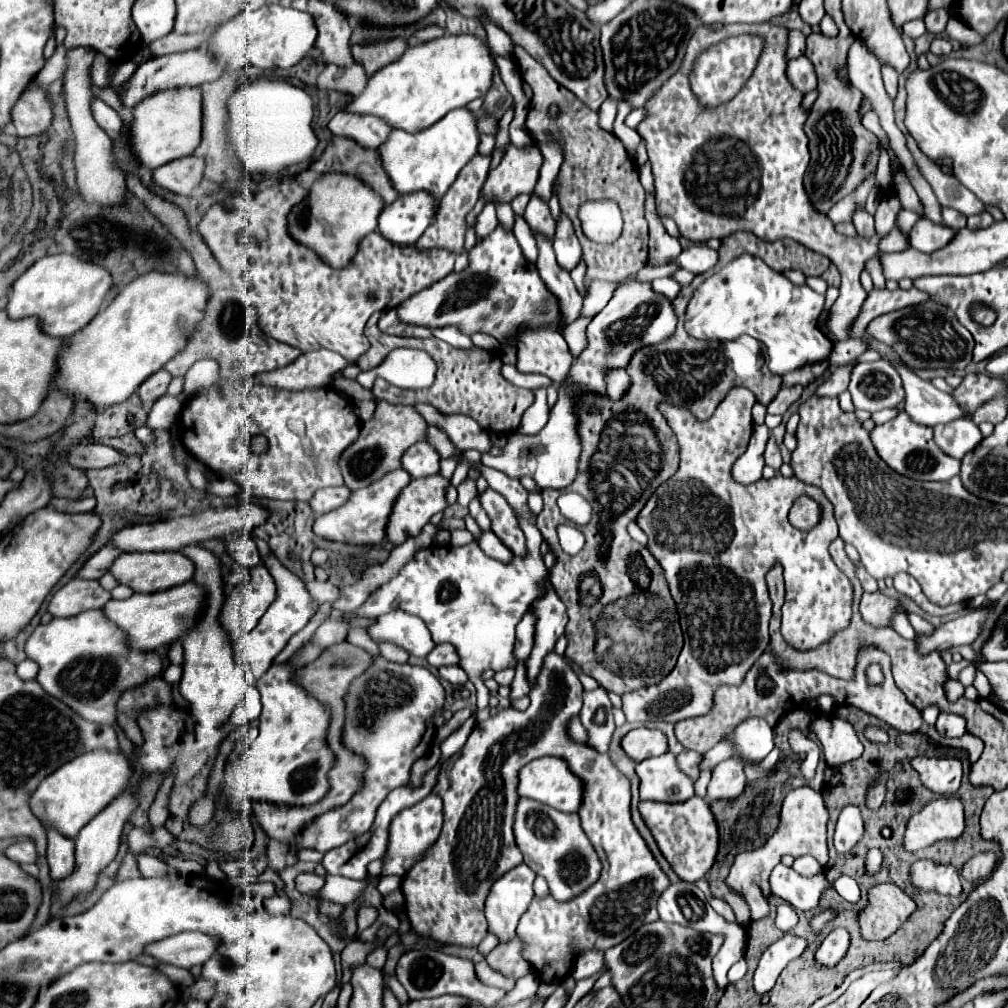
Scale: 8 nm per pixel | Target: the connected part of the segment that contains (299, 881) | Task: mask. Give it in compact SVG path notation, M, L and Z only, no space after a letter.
M301 873L295 879L297 890L306 895L310 895L310 893L318 893L324 883L325 877L310 873Z

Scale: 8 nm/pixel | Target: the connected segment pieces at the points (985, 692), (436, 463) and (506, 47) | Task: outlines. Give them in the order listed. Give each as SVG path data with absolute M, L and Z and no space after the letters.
M978 673L978 675L976 675L973 686L979 692L980 697L988 697L988 695L992 693L992 685L990 685L990 681L986 679L984 673Z
M416 443L416 447L408 449L404 455L402 467L412 477L428 477L440 473L440 453L430 443Z
M482 21L482 25L484 25L484 29L486 29L486 35L488 35L488 45L492 47L492 51L494 51L494 55L502 55L502 57L508 57L508 59L512 59L512 55L514 55L514 47L512 47L512 39L502 31L502 29L498 29L496 25L492 25L490 21Z

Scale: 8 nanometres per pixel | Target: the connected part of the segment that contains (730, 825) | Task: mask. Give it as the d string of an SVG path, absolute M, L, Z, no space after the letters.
M792 763L792 767L788 767L788 771L780 771L780 775L774 775L774 777L762 777L758 781L752 781L740 797L736 799L720 799L720 801L714 801L710 807L712 807L712 813L718 821L718 831L720 831L720 851L718 851L718 857L716 857L716 863L710 871L710 889L714 893L714 897L718 899L724 899L726 903L732 905L734 913L736 913L736 919L740 925L748 925L750 923L750 911L748 911L748 905L744 903L744 899L736 897L732 891L726 889L724 885L724 879L734 863L734 857L742 851L748 851L748 849L758 849L762 847L766 841L768 841L768 821L770 821L770 835L774 835L774 831L778 829L778 819L780 819L780 805L782 805L782 799L788 795L790 789L794 787L800 787L800 785L808 785L812 787L814 791L822 791L824 787L824 781L822 781L822 773L816 773L816 777L812 781L806 781L798 769L798 765Z

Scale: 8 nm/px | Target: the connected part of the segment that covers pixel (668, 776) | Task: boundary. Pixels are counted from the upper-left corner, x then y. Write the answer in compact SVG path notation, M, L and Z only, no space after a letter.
M664 753L636 765L640 797L652 801L686 801L694 795L694 779L676 765L676 755Z

